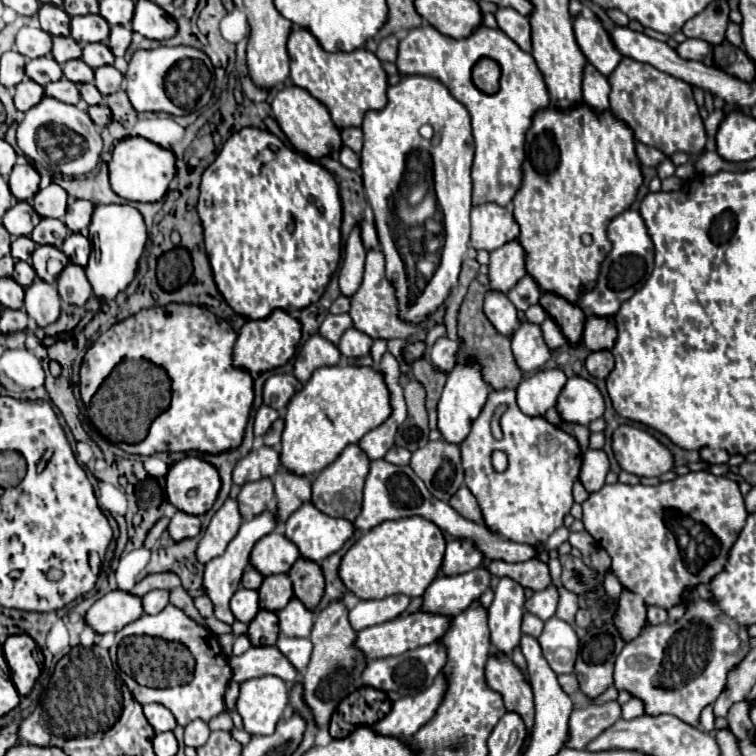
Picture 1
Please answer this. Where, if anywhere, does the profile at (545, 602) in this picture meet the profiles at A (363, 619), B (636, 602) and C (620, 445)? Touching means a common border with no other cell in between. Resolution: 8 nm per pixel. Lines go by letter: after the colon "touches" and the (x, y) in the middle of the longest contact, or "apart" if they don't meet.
A: apart
B: apart
C: apart

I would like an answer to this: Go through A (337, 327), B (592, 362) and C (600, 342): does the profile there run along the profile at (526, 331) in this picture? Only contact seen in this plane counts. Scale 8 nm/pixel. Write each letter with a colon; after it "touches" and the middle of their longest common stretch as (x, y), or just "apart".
A: apart
B: apart
C: apart

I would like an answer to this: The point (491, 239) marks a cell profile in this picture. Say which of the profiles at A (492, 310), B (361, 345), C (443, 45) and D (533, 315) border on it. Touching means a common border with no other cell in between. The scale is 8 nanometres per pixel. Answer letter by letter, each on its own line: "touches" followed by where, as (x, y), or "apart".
A: apart
B: apart
C: touches (494, 202)
D: apart

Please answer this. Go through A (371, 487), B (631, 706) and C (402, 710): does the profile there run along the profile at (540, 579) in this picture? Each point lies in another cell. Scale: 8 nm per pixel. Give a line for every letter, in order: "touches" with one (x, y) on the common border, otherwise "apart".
A: touches (518, 561)
B: apart
C: apart

